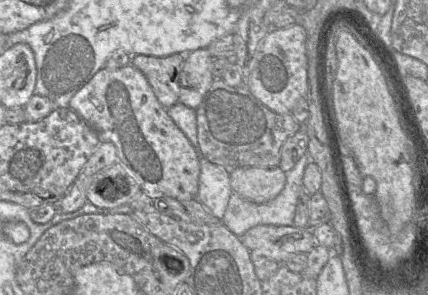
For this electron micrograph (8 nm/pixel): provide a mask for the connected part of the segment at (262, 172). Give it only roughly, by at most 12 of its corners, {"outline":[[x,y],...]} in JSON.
{"outline":[[279,167],[230,173],[233,193],[255,203],[275,198],[286,173]]}

